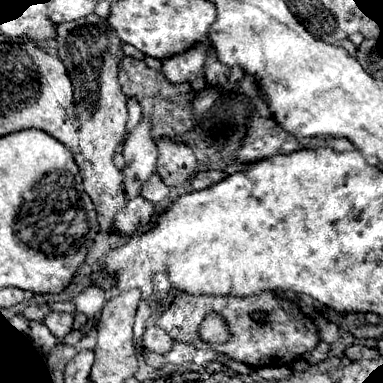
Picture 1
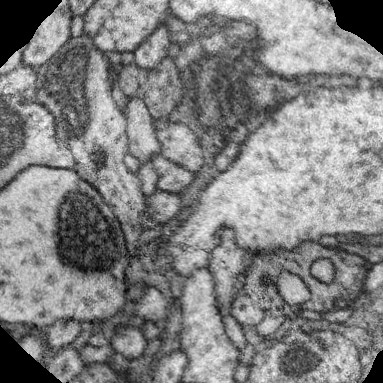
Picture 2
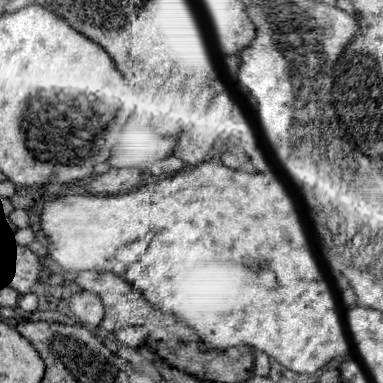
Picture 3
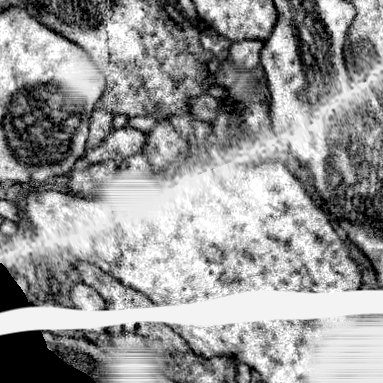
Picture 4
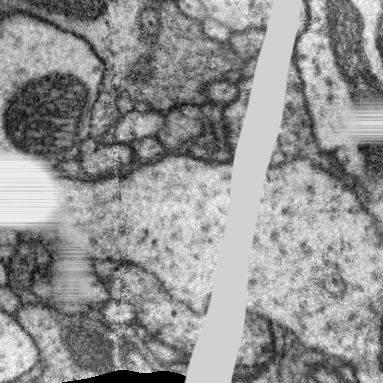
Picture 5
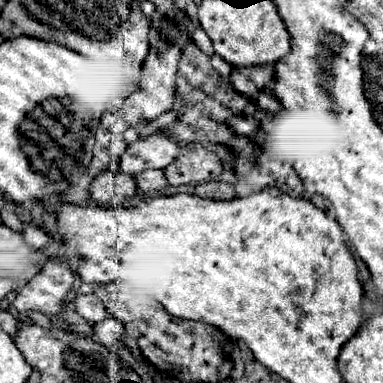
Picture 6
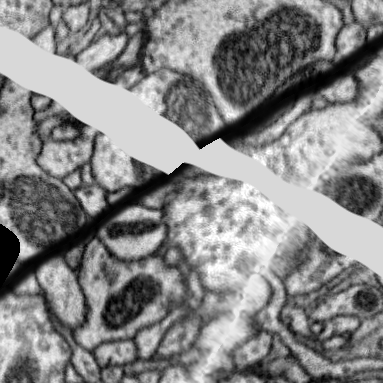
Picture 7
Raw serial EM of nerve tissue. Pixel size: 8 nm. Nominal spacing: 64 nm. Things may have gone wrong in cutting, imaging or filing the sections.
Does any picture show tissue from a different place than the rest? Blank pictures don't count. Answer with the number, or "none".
7

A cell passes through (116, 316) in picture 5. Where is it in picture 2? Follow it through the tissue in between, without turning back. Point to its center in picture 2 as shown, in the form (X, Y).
(274, 318)

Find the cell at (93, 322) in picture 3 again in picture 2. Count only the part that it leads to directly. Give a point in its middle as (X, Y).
(245, 309)

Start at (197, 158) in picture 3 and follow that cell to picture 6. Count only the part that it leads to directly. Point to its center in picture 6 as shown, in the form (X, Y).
(198, 166)

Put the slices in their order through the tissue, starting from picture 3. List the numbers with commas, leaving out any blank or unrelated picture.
3, 4, 5, 6, 1, 2

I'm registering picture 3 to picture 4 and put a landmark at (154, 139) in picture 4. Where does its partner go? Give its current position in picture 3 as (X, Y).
(196, 142)

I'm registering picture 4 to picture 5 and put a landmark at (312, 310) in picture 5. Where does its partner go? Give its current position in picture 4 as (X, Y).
(281, 344)

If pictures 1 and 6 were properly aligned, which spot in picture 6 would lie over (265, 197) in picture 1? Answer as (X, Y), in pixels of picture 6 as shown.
(258, 236)

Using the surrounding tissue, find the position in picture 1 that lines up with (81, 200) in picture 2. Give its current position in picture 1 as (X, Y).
(65, 184)

